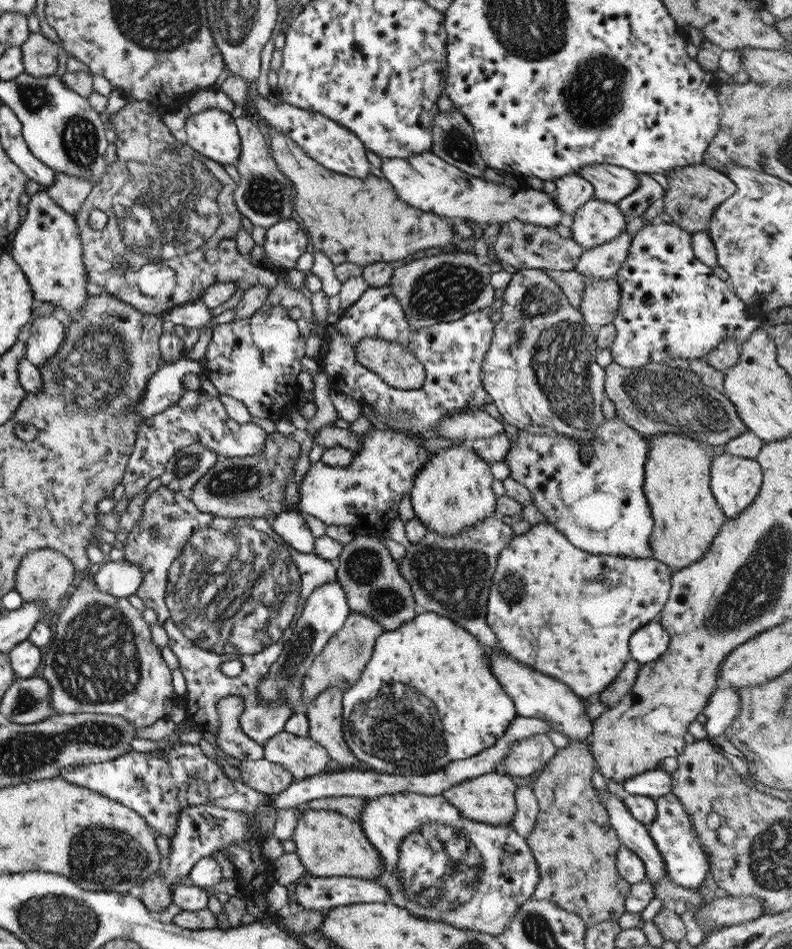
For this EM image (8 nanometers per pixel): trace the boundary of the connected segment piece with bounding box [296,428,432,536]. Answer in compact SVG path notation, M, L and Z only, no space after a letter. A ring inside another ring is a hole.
M373 428L371 430L368 430L367 434L363 434L361 438L361 450L357 450L357 452L354 453L352 464L349 464L349 467L346 468L331 468L329 466L326 466L325 464L322 464L320 461L313 462L313 464L309 464L309 469L305 474L303 474L303 477L301 478L301 481L299 482L299 485L297 486L297 494L299 494L299 499L297 500L297 506L296 509L301 512L301 514L310 514L313 516L313 518L317 518L317 520L321 520L323 524L326 526L329 525L335 525L335 526L347 526L349 528L350 536L357 536L357 535L368 535L373 536L373 534L376 534L376 532L383 532L387 526L389 525L389 522L393 520L393 518L397 518L397 504L399 500L401 499L403 493L409 493L409 490L411 490L411 485L413 484L413 477L415 477L415 474L420 470L420 467L424 464L424 461L432 454L431 451L428 451L421 447L420 437L417 436L416 438L407 438L405 434L401 432L392 432L392 431L382 431L376 428Z

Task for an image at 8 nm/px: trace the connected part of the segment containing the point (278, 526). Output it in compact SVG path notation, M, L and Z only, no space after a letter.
M283 510L271 520L272 531L280 536L293 550L311 553L314 547L313 536L305 521L295 510Z

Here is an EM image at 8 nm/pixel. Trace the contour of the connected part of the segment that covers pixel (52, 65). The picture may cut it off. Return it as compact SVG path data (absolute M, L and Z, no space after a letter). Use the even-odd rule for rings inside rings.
M29 33L21 43L23 73L41 78L51 76L57 68L57 46L41 33Z

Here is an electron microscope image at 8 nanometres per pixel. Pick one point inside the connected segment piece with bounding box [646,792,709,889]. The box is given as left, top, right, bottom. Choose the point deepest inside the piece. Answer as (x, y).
(685, 865)

